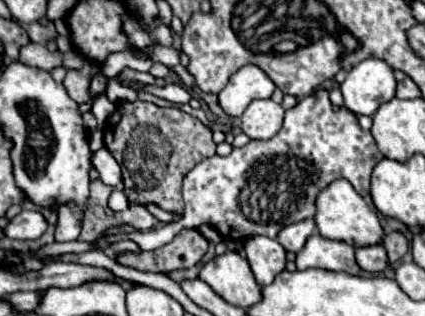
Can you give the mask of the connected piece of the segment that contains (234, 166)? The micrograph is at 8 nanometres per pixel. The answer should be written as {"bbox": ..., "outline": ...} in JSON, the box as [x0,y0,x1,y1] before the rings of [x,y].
{"bbox":[20,90,384,258],"outline":[[[316,90],[314,94],[300,100],[298,106],[286,110],[284,126],[274,138],[270,138],[270,140],[250,140],[246,146],[234,148],[230,156],[226,156],[226,158],[212,156],[212,158],[200,162],[192,172],[188,172],[188,176],[184,178],[184,188],[182,188],[186,208],[184,208],[184,216],[180,220],[170,222],[170,224],[162,224],[162,226],[152,228],[148,232],[122,233],[117,231],[117,228],[111,228],[107,234],[92,243],[80,240],[63,243],[54,242],[42,246],[36,253],[27,251],[20,252],[20,255],[23,258],[39,258],[43,255],[97,251],[124,240],[136,242],[142,250],[156,250],[156,248],[162,248],[164,244],[168,244],[182,228],[198,228],[200,224],[210,224],[212,228],[218,230],[218,234],[224,240],[232,240],[232,242],[246,242],[248,238],[258,236],[258,234],[268,236],[268,238],[276,238],[278,232],[284,226],[306,220],[306,218],[314,218],[318,194],[324,188],[328,188],[332,182],[336,182],[338,178],[346,178],[360,196],[368,196],[370,194],[370,174],[382,158],[384,156],[376,148],[372,134],[368,130],[360,128],[358,116],[348,112],[344,106],[334,108],[332,102],[328,100],[328,92],[326,90]]]}

